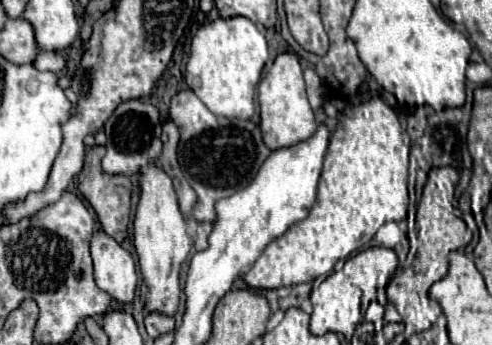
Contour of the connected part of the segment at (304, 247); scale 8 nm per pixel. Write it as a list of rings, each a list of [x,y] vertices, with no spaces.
[[[381,99],[347,105],[341,111],[337,129],[331,135],[329,151],[319,179],[317,201],[311,207],[307,219],[291,225],[281,237],[273,239],[263,249],[259,259],[253,263],[251,271],[247,271],[245,283],[253,289],[279,289],[279,287],[315,281],[317,277],[331,273],[335,263],[347,259],[353,251],[361,249],[363,241],[367,245],[383,223],[403,221],[407,217],[408,166],[409,135],[399,125],[396,112]]]

